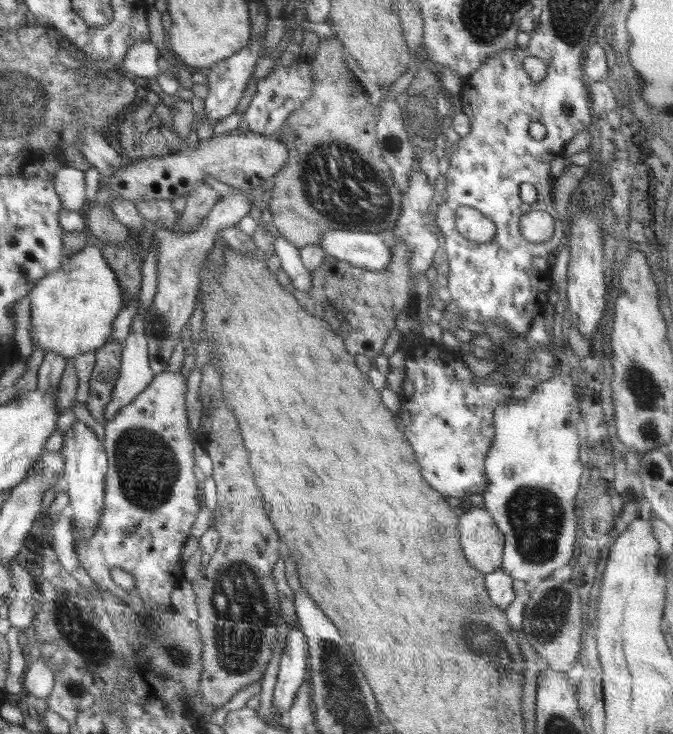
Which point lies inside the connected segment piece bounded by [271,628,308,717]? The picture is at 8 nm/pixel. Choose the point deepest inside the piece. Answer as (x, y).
(293, 667)

